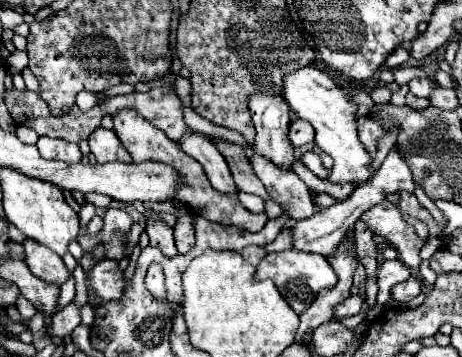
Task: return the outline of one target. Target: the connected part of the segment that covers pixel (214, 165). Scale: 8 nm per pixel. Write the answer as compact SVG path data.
M186 133L178 143L184 153L188 153L192 159L196 159L204 167L204 171L216 191L220 191L224 195L232 195L234 199L238 197L236 195L238 189L232 183L228 165L224 163L224 157L216 151L216 147L212 147L212 141L208 137L204 137L202 133L194 133L194 135Z

